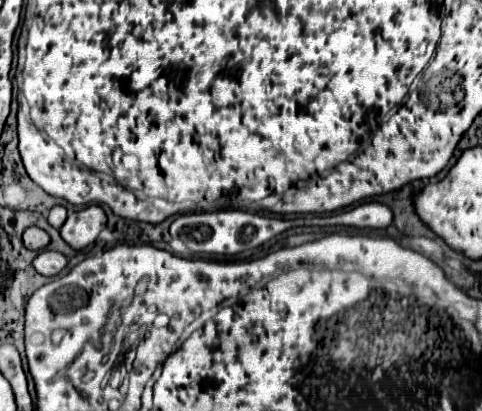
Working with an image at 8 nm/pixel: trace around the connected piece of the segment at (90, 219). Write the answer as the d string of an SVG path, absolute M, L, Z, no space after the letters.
M88 205L82 211L68 215L66 223L60 229L60 235L72 249L84 249L98 239L104 227L106 227L104 209L100 205Z

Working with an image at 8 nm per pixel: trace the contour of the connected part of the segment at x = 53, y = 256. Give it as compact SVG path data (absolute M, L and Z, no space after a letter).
M40 251L38 257L34 259L34 269L46 277L54 277L58 275L64 267L68 265L68 259L58 253L58 251Z

